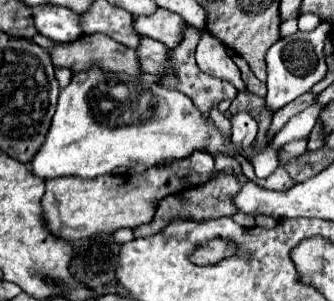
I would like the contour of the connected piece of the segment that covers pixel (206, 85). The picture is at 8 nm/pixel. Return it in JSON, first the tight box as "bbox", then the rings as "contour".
{"bbox":[161,26,237,116],"contour":[[[189,26],[189,28],[185,30],[183,42],[181,42],[177,48],[171,50],[171,72],[161,78],[161,80],[163,80],[161,84],[163,84],[165,88],[175,88],[175,90],[187,94],[187,96],[195,102],[195,106],[197,106],[205,116],[209,116],[211,106],[213,106],[213,104],[219,104],[221,100],[233,100],[233,98],[237,96],[237,88],[233,88],[233,84],[229,84],[229,82],[225,82],[225,80],[207,76],[205,72],[201,72],[201,70],[197,68],[197,64],[195,64],[195,48],[197,48],[199,38],[201,38],[201,32],[199,32],[197,28]]]}

